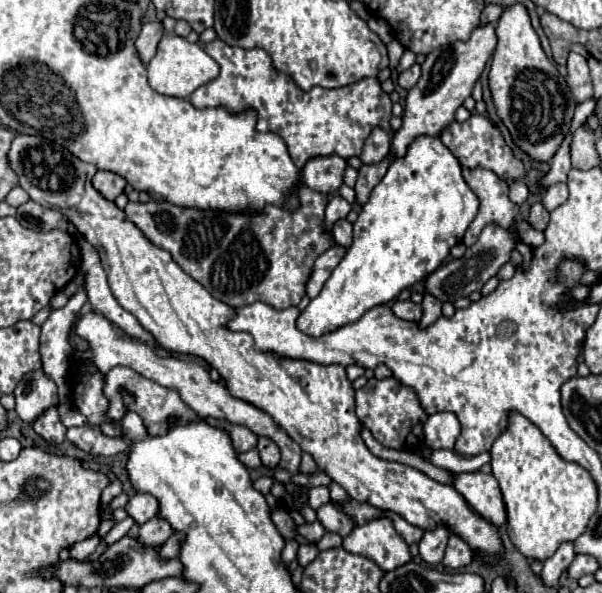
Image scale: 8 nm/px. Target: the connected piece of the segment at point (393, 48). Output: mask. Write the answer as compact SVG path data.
M392 39L392 41L386 45L386 49L388 49L388 59L390 59L390 69L396 69L398 61L400 61L400 57L402 57L402 53L404 53L404 47L402 47L396 39Z

